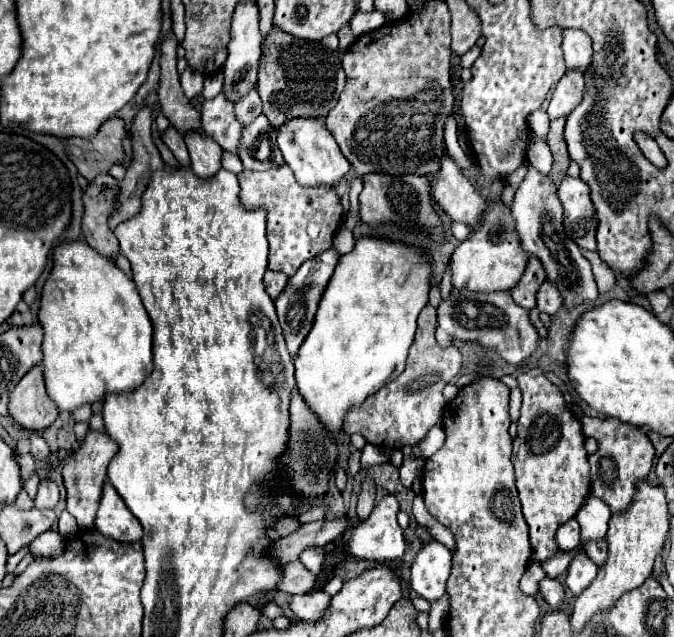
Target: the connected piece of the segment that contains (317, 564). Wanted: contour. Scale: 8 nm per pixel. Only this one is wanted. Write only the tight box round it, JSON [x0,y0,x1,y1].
[299,547,325,575]

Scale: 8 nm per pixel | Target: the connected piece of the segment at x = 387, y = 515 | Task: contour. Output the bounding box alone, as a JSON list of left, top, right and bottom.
[347,493,405,561]

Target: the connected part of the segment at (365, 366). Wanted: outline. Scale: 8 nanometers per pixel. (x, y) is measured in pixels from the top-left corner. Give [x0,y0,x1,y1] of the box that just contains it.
[295,239,429,439]

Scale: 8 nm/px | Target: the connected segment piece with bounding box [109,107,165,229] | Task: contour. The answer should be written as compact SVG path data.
M145 107L137 113L137 117L133 119L131 123L131 141L133 141L133 163L127 167L127 173L121 181L121 195L119 195L119 201L121 201L121 207L113 213L113 217L109 219L109 227L115 229L121 221L133 217L139 213L141 209L141 195L145 193L145 187L149 185L151 181L151 175L155 171L161 171L165 165L163 165L163 159L157 151L157 147L153 145L151 141L151 123L153 123L153 109L151 107Z

